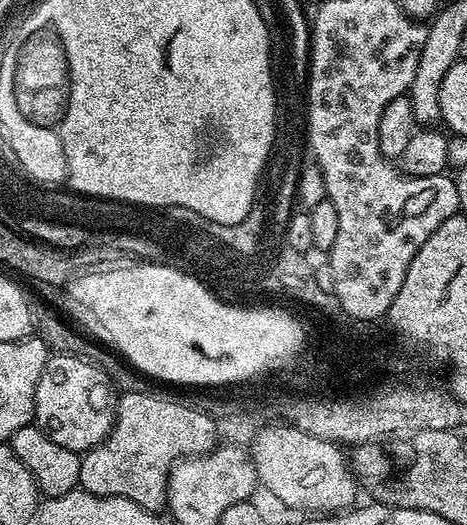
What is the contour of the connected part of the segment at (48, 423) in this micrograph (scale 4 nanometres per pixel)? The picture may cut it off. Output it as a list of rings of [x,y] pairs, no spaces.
[[[67,354],[49,355],[46,366],[42,370],[42,378],[38,378],[36,391],[35,427],[41,428],[58,446],[66,446],[66,450],[74,450],[81,454],[96,448],[112,432],[112,425],[116,423],[117,393],[105,374],[103,367],[97,366],[91,360],[82,360]]]

